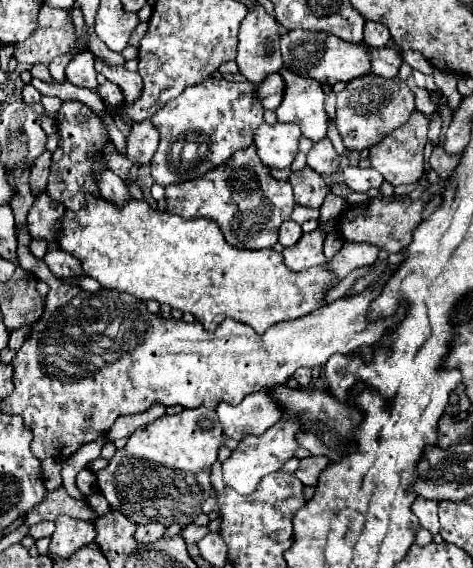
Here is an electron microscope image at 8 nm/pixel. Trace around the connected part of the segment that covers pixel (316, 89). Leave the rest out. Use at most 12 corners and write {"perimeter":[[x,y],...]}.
{"perimeter":[[280,70],[286,92],[280,122],[320,142],[328,134],[322,84]]}

